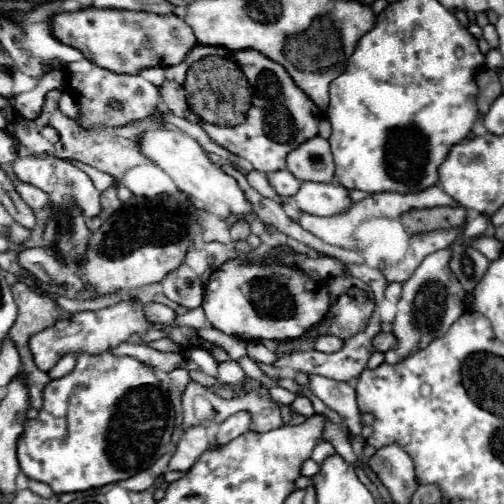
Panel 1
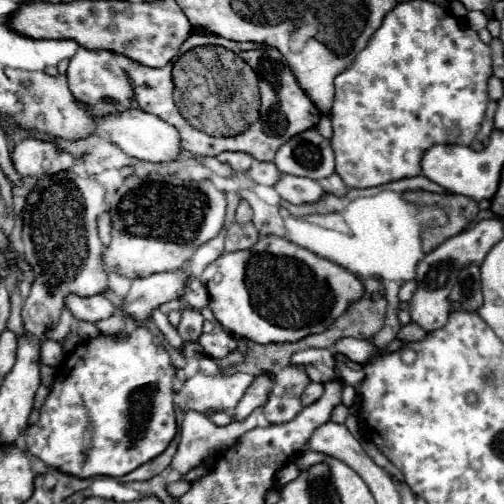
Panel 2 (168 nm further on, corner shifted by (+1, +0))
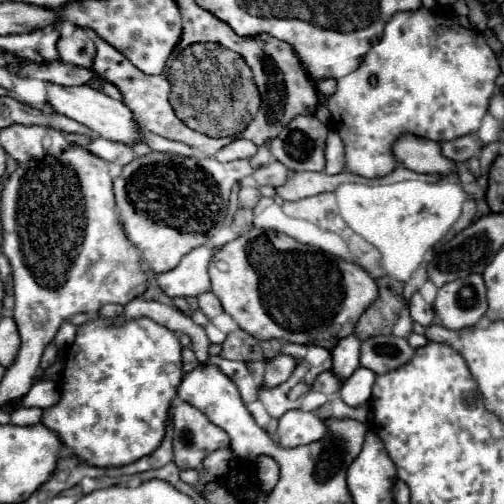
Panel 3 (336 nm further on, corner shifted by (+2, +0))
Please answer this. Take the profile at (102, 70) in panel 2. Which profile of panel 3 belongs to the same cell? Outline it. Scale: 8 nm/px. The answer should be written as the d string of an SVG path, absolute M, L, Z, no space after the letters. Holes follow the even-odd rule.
M75 28L75 32L69 38L61 36L57 42L57 50L63 62L83 68L91 68L95 58L95 44L85 28Z

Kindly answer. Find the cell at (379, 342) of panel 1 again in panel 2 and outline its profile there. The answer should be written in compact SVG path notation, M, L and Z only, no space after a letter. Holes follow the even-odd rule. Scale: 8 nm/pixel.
M406 324L406 326L402 326L402 330L398 332L398 340L402 340L402 342L416 342L416 340L422 340L426 336L426 332L422 330L422 328L418 328L416 324Z

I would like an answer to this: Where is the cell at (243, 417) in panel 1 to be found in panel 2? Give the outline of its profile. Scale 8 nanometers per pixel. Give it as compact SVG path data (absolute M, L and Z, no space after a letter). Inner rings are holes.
M270 374L258 376L258 378L254 380L254 384L246 390L246 394L244 394L244 398L238 402L238 406L234 408L234 412L232 412L234 422L246 420L246 418L252 414L252 410L256 410L258 406L262 406L262 404L266 402L270 390L272 390L272 378L270 378Z

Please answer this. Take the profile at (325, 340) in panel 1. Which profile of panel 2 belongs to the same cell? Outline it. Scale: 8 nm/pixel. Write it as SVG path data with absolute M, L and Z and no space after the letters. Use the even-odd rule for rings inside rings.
M356 338L336 340L332 350L346 356L346 358L350 358L356 364L366 364L374 354L374 346L372 346L370 340L356 340Z

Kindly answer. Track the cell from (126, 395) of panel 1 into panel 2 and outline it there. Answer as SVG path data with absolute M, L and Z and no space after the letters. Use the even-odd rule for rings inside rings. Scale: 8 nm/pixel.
M138 326L126 340L100 336L76 346L56 374L54 386L40 408L40 420L24 432L24 450L46 466L76 478L120 478L162 454L176 436L172 404L174 366L170 364L168 352L152 340L152 334L144 326Z

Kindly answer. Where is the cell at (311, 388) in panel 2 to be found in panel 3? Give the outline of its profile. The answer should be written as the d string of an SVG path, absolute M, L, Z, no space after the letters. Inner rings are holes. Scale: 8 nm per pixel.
M331 370L323 372L317 376L315 384L313 384L313 390L319 390L323 394L335 394L341 390L341 380L337 380L337 376L333 376Z

